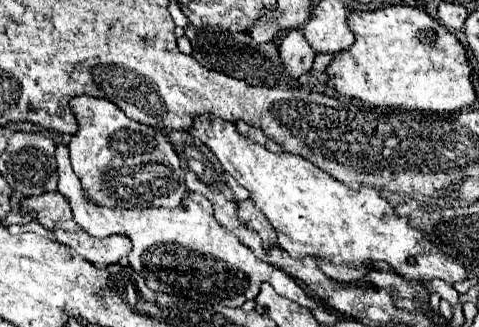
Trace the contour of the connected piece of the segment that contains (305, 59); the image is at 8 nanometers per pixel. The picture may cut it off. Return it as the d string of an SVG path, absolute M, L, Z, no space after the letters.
M290 30L280 44L280 58L286 66L286 74L294 74L294 78L298 78L298 74L306 74L306 70L312 68L314 56L316 52L300 30Z

